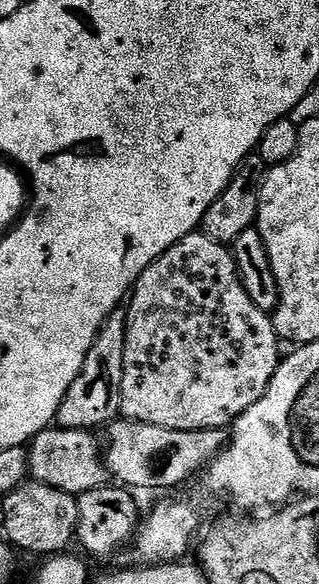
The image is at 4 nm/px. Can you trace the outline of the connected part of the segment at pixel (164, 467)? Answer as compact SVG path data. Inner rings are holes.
M125 418L113 421L106 434L104 455L107 469L113 479L114 476L118 479L115 481L119 485L131 490L178 488L185 480L192 479L194 475L197 477L209 468L228 443L227 433L221 428L164 430L164 426L148 426Z

